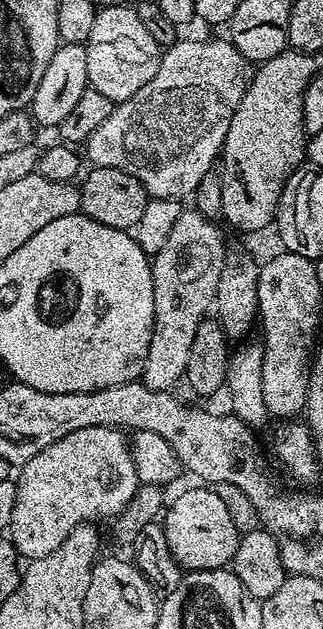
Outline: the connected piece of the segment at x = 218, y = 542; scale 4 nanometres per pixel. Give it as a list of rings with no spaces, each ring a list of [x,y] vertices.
[[[208,485],[195,486],[182,492],[173,503],[171,500],[163,512],[166,545],[170,545],[170,553],[185,572],[227,568],[238,549],[242,532],[234,529],[234,521],[216,490]]]

